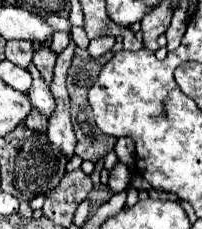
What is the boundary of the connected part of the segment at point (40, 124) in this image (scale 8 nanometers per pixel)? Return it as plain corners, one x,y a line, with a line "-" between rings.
32,108
31,113
25,119
25,125
31,130
37,132
46,132
48,120
35,108

